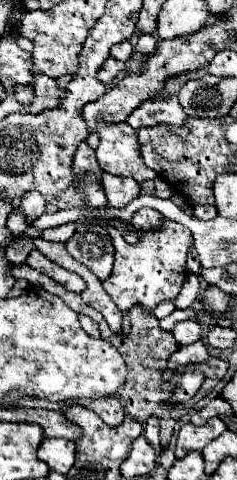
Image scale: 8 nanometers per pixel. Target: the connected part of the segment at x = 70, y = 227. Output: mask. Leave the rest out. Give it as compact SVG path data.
M66 223L62 227L54 227L54 229L46 229L44 231L44 239L46 241L58 241L58 243L66 243L76 231L74 223Z

